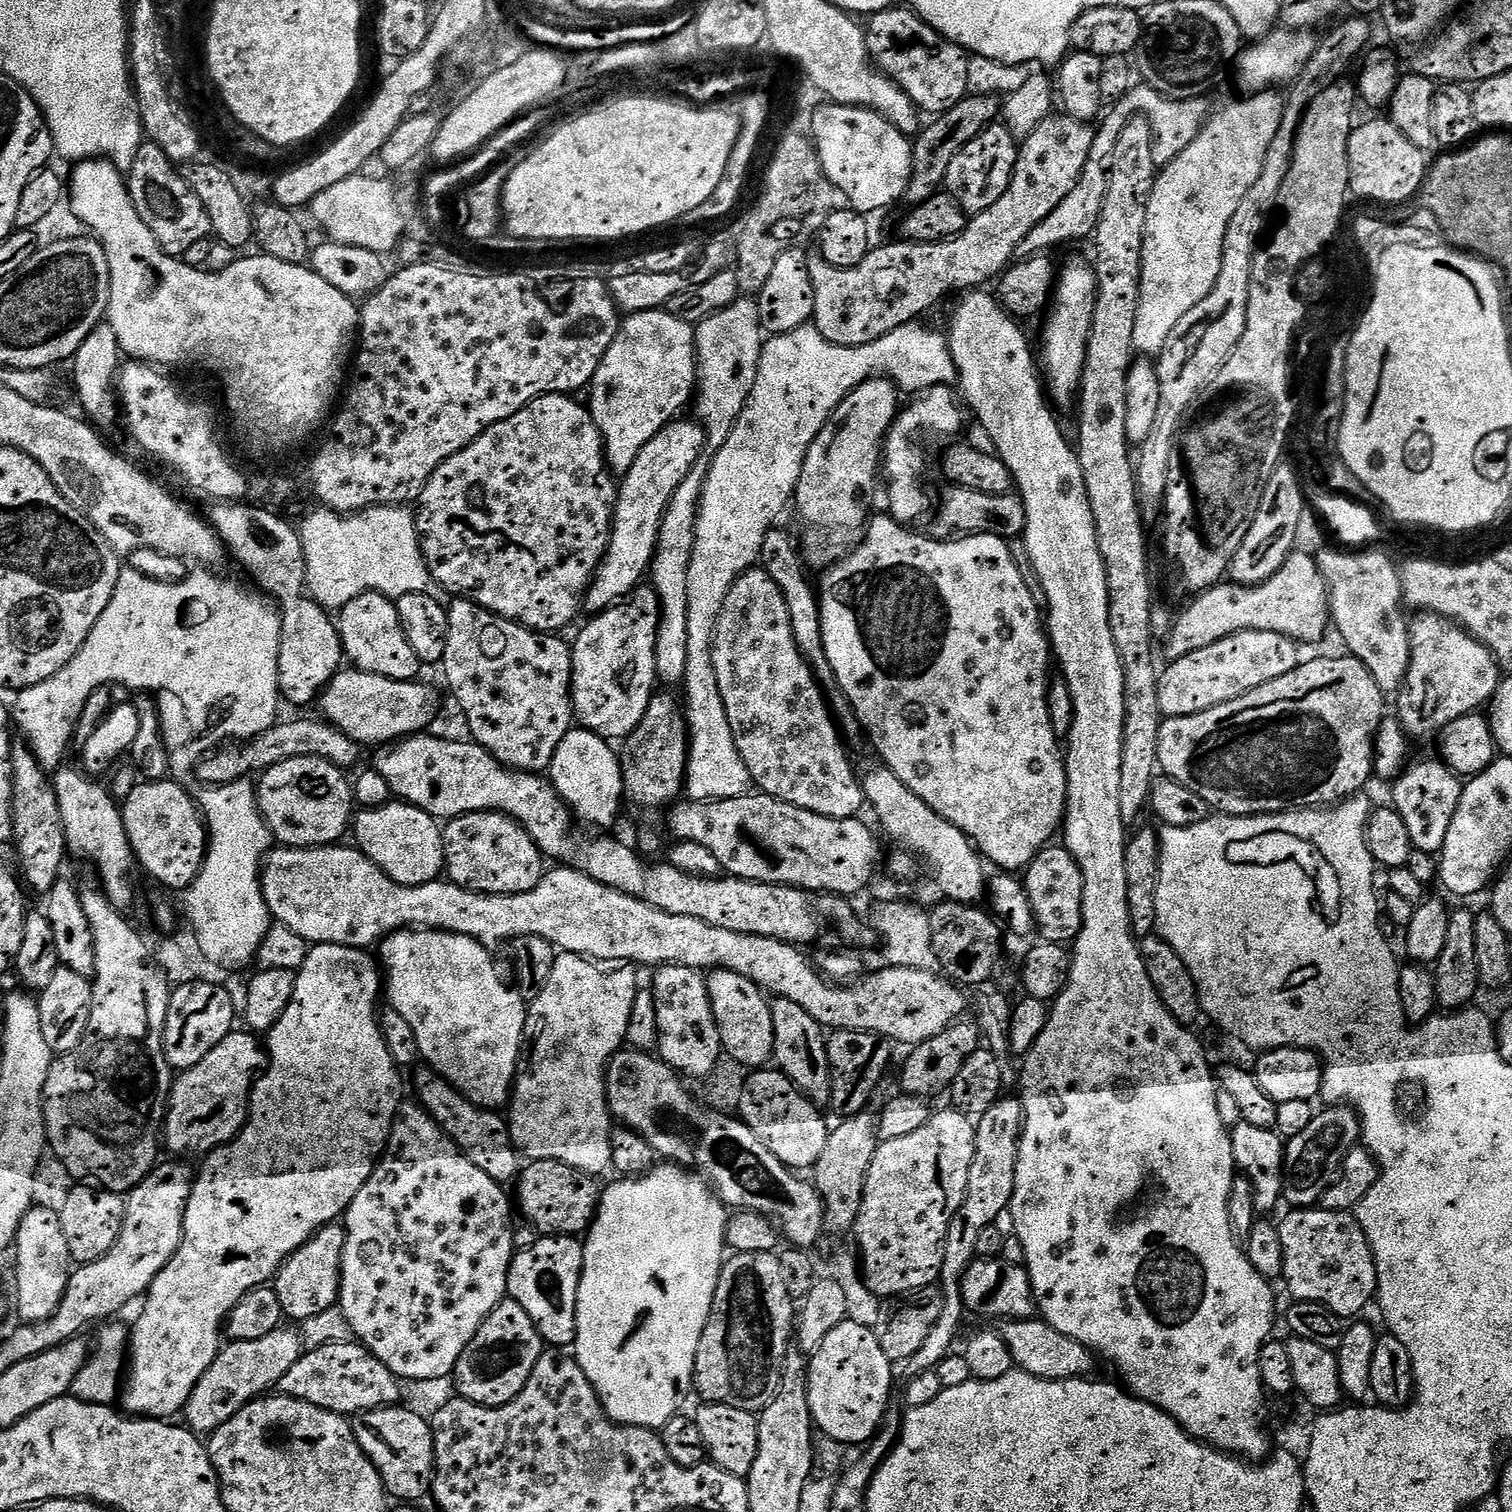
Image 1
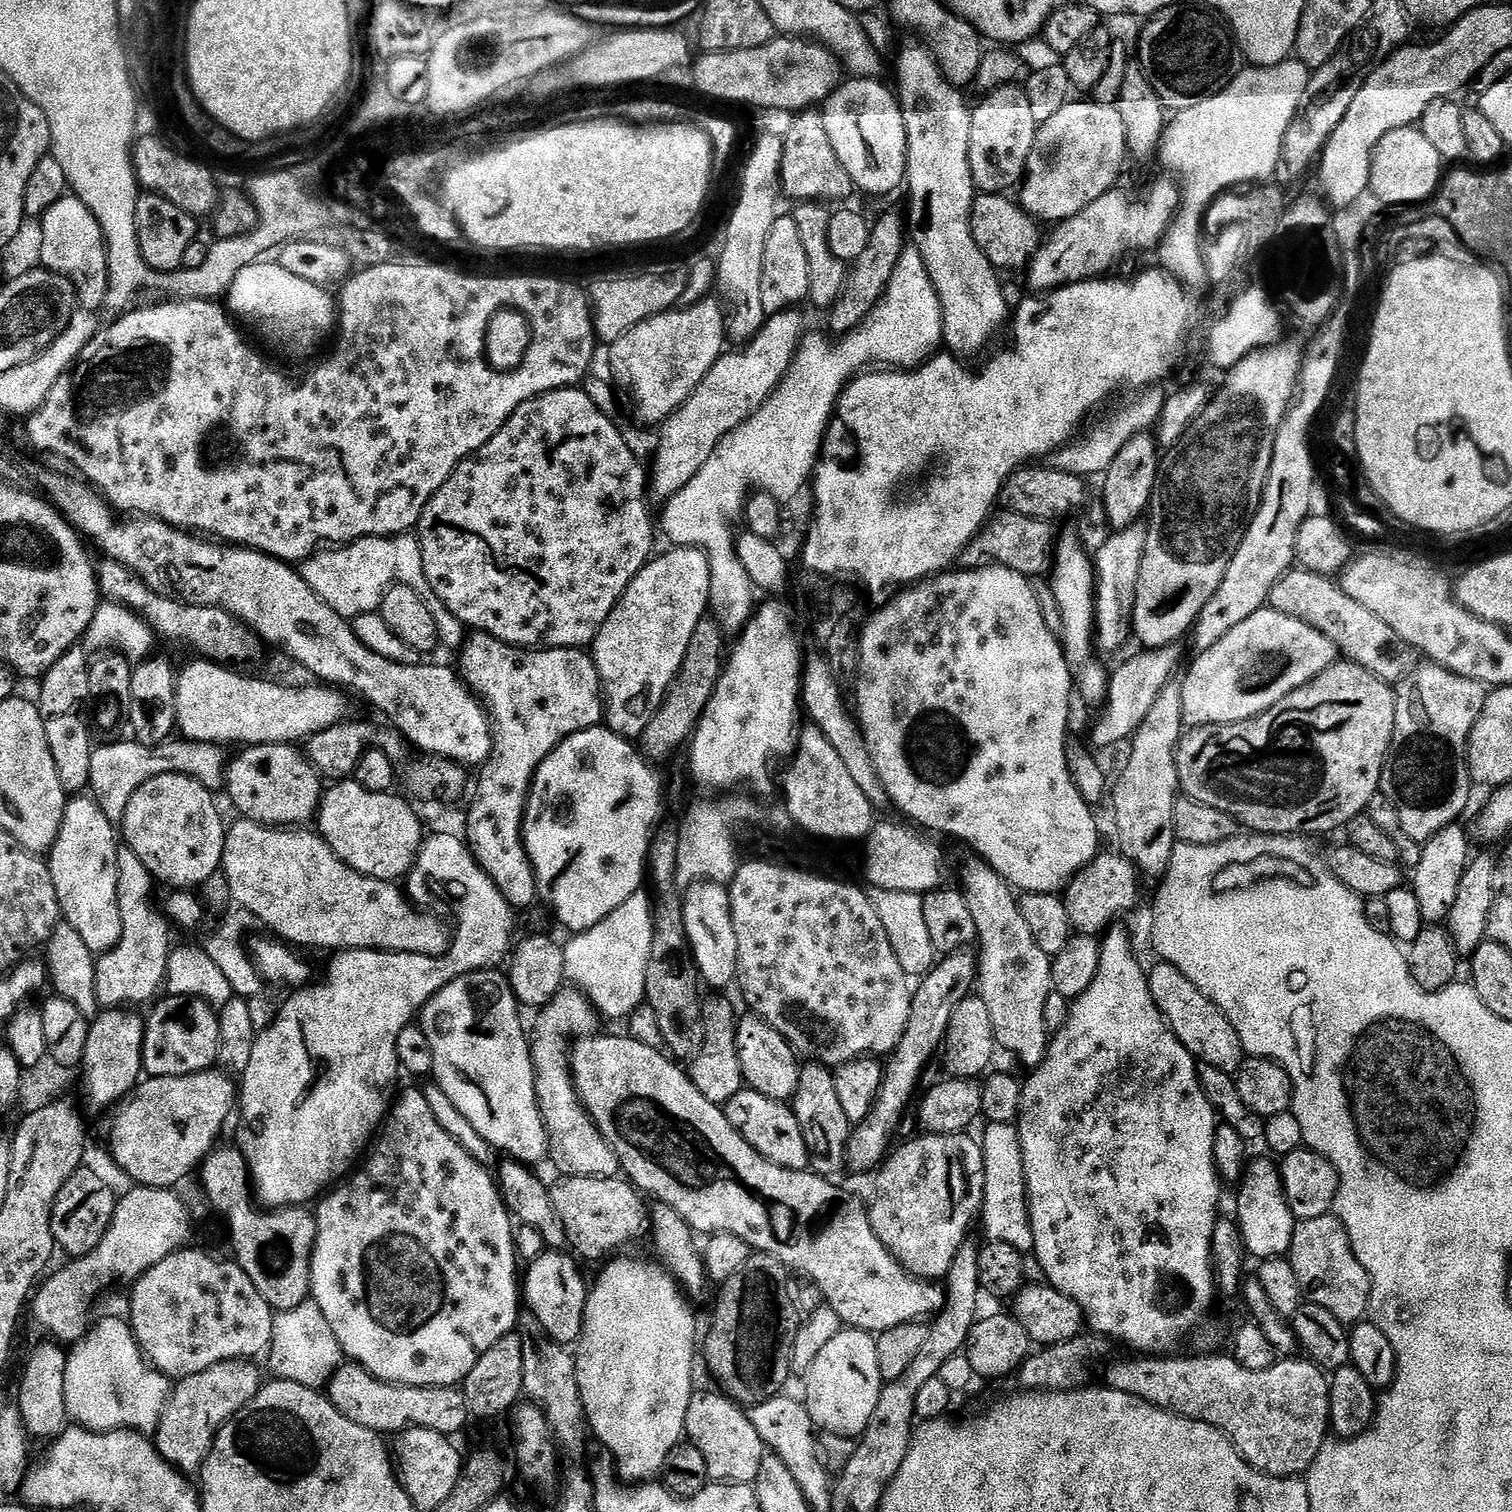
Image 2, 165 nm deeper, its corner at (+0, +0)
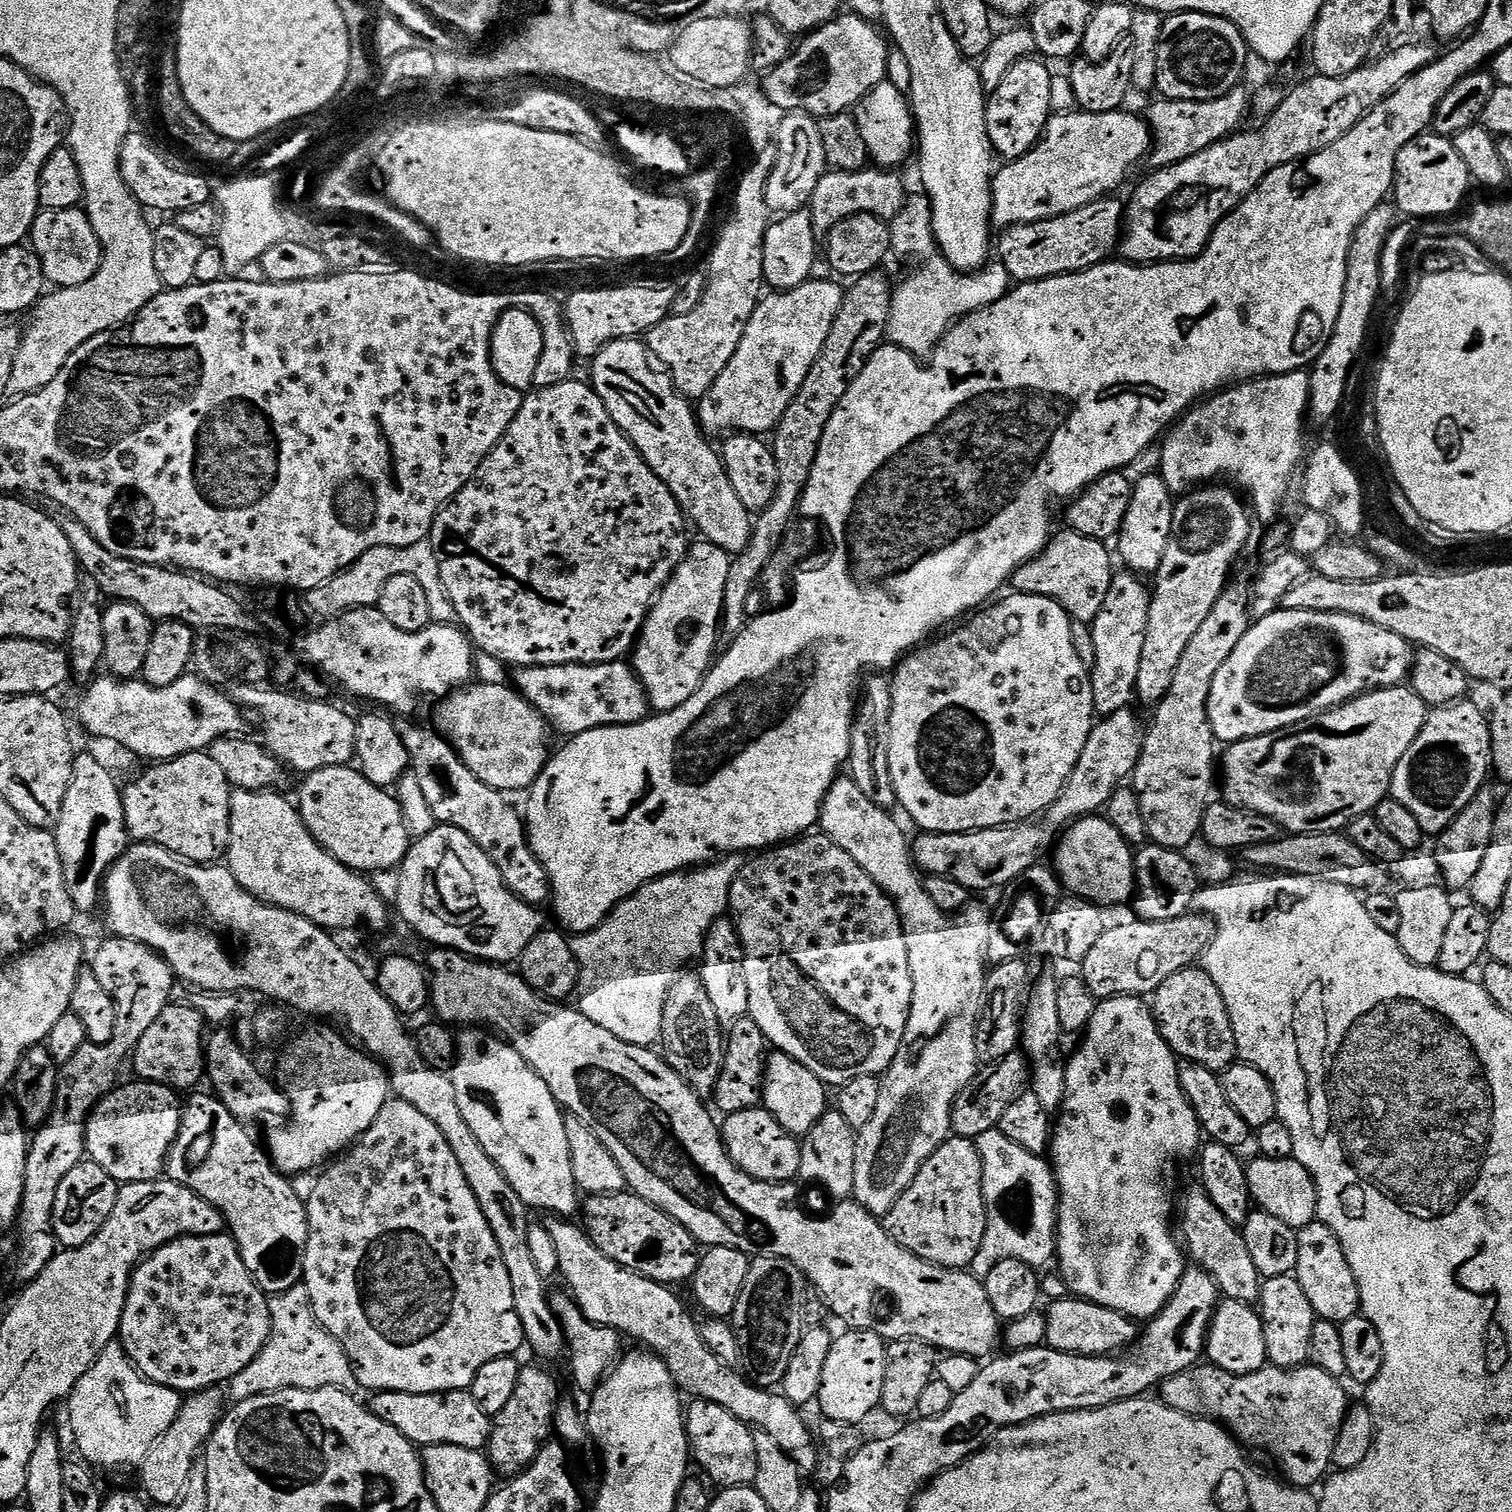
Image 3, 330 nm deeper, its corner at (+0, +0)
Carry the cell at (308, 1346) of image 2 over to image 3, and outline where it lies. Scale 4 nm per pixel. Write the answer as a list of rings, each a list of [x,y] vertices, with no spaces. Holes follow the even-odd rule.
[[[276,1294],[273,1295],[269,1299],[269,1308],[271,1310],[271,1318],[272,1318],[272,1335],[268,1337],[267,1343],[264,1345],[263,1350],[260,1352],[258,1358],[254,1360],[246,1368],[246,1370],[242,1370],[241,1374],[235,1376],[235,1378],[230,1382],[230,1394],[232,1397],[235,1397],[236,1400],[248,1399],[254,1396],[261,1396],[263,1393],[277,1392],[279,1389],[286,1388],[296,1388],[296,1389],[322,1389],[322,1388],[331,1388],[331,1387],[347,1387],[348,1382],[351,1383],[353,1379],[351,1364],[349,1362],[349,1358],[347,1354],[344,1352],[344,1348],[340,1343],[332,1335],[330,1335],[323,1327],[320,1326],[316,1321],[316,1317],[314,1316],[312,1310],[309,1308],[307,1303],[307,1297],[305,1295],[300,1294],[300,1297],[296,1298],[294,1294]]]

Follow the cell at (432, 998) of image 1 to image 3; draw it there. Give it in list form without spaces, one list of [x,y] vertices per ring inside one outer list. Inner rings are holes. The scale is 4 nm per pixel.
[[[468,1026],[459,1033],[456,1064],[450,1075],[454,1082],[454,1094],[458,1094],[462,1118],[466,1118],[466,1126],[474,1130],[474,1138],[478,1138],[482,1150],[486,1150],[486,1154],[490,1154],[490,1158],[503,1170],[504,1177],[508,1179],[510,1186],[514,1186],[518,1198],[522,1198],[529,1209],[541,1208],[548,1212],[544,1214],[555,1214],[560,1218],[575,1217],[582,1200],[574,1178],[570,1142],[566,1140],[565,1113],[554,1094],[550,1094],[550,1086],[546,1086],[546,1082],[538,1078],[526,1058],[522,1058],[522,1054],[518,1054],[518,1050],[514,1050],[514,1046],[495,1031]]]

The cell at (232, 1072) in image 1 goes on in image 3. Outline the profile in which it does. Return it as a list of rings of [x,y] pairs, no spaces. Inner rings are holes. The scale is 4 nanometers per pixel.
[[[121,1083],[96,1105],[92,1115],[88,1117],[84,1135],[84,1147],[87,1155],[121,1185],[155,1180],[165,1171],[168,1151],[172,1148],[174,1138],[180,1129],[182,1115],[182,1100],[176,1097],[179,1096],[177,1089],[167,1088],[165,1084],[135,1083]]]

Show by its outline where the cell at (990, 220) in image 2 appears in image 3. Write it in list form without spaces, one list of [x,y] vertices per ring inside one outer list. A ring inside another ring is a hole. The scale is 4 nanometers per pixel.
[[[1101,198],[1058,218],[1046,218],[1042,222],[1015,224],[1003,229],[1000,235],[999,263],[1006,266],[1013,281],[1045,280],[1064,276],[1067,272],[1085,272],[1095,264],[1105,263],[1117,249],[1126,219],[1123,199]]]

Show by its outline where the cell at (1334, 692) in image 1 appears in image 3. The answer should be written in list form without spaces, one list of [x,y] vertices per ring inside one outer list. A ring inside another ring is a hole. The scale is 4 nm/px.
[[[1411,687],[1378,688],[1364,692],[1352,700],[1346,701],[1345,704],[1339,704],[1336,708],[1330,708],[1328,711],[1320,713],[1319,716],[1313,716],[1303,721],[1302,726],[1293,726],[1285,728],[1282,732],[1271,732],[1265,736],[1255,736],[1249,740],[1240,740],[1236,744],[1229,744],[1222,752],[1222,768],[1224,764],[1223,799],[1236,808],[1245,808],[1270,818],[1288,834],[1301,836],[1311,832],[1340,832],[1347,829],[1348,823],[1354,818],[1372,812],[1384,799],[1390,796],[1394,766],[1398,766],[1398,758],[1402,758],[1402,754],[1406,754],[1406,750],[1410,750],[1410,742],[1414,742],[1414,738],[1422,730],[1429,711],[1429,705],[1425,704],[1422,698],[1418,698],[1418,694],[1413,692]]]

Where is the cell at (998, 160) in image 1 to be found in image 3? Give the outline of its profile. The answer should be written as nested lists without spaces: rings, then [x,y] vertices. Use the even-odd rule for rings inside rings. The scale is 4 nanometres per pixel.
[[[1031,58],[1020,60],[1010,66],[1006,72],[995,82],[996,89],[991,89],[986,103],[986,130],[992,143],[992,151],[997,157],[1004,156],[1005,161],[1017,160],[1025,156],[1029,150],[1040,141],[1040,135],[1044,133],[1044,127],[1048,124],[1050,117],[1053,115],[1050,106],[1050,86],[1054,75],[1053,69],[1047,68],[1049,65],[1043,59]]]

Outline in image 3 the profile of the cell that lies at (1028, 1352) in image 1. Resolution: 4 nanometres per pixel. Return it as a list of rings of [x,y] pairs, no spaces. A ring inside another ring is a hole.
[[[1204,1362],[1164,1381],[1159,1385],[1158,1396],[1162,1403],[1182,1414],[1219,1422],[1241,1445],[1249,1444],[1260,1452],[1269,1452],[1276,1459],[1277,1466],[1284,1471],[1283,1479],[1289,1485],[1308,1490],[1313,1487],[1311,1484],[1319,1485],[1333,1467],[1335,1443],[1339,1440],[1339,1431],[1350,1409],[1350,1401],[1340,1384],[1343,1383],[1337,1377],[1315,1366],[1265,1366],[1254,1374],[1239,1376],[1217,1368],[1211,1362]]]

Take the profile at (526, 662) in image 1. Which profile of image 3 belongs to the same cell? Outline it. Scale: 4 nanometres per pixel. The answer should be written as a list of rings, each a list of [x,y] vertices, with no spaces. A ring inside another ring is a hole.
[[[624,660],[605,664],[517,667],[514,687],[544,715],[553,729],[571,738],[586,730],[615,724],[637,724],[649,715],[648,695],[636,677],[635,667]]]

